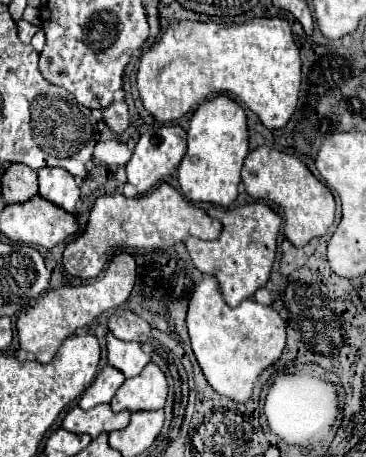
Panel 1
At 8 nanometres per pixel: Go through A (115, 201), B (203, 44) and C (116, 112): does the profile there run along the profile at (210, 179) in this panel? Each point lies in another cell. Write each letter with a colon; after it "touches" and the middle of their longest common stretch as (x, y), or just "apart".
A: touches (186, 198)
B: touches (220, 94)
C: apart

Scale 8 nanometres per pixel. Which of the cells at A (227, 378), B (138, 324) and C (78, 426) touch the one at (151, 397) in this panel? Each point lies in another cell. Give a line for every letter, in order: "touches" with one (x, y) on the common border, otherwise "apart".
A: apart
B: apart
C: touches (120, 410)

